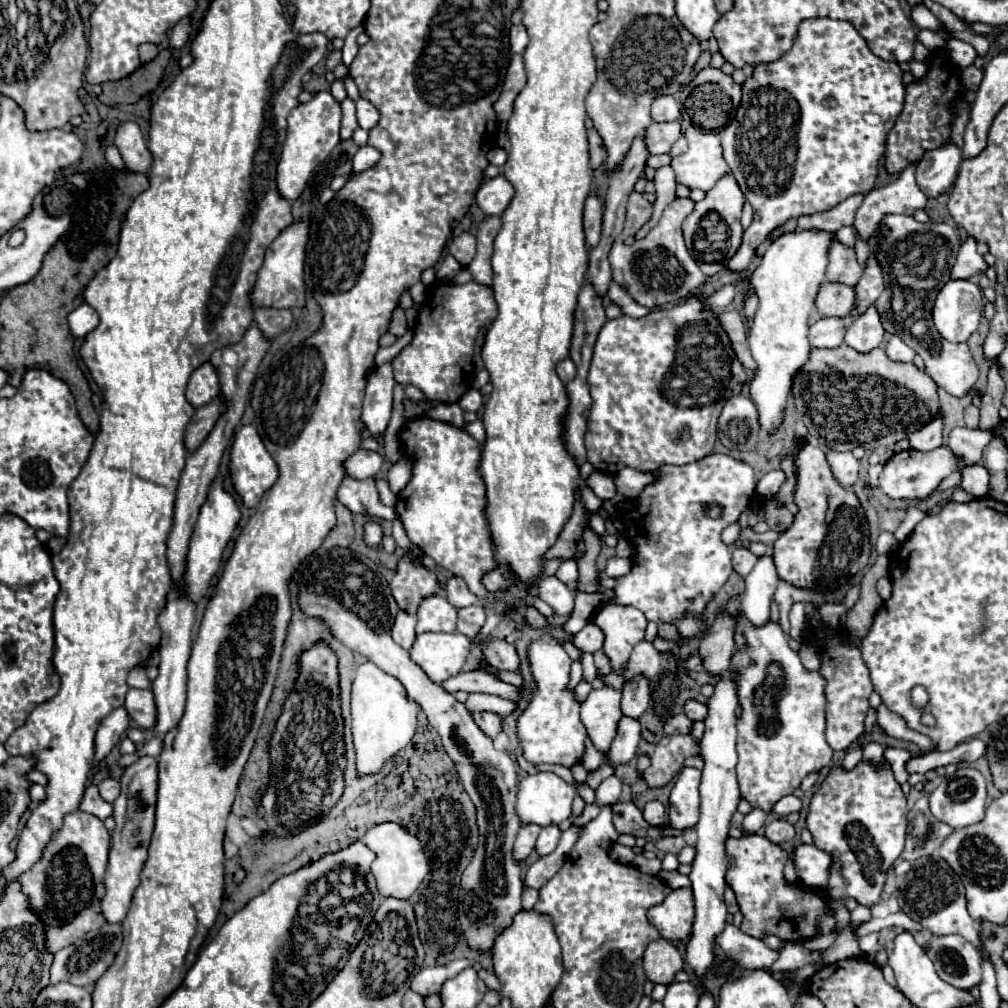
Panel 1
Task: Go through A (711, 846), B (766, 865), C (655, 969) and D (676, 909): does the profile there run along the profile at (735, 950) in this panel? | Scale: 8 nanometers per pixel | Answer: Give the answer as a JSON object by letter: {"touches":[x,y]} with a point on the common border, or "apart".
{"A":{"touches":[720,932]},"B":{"touches":[750,934]},"C":"apart","D":"apart"}

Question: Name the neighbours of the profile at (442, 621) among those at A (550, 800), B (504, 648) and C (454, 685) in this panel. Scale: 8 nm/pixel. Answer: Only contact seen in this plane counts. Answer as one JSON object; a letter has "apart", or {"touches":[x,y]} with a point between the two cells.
{"A":"apart","B":"apart","C":"apart"}

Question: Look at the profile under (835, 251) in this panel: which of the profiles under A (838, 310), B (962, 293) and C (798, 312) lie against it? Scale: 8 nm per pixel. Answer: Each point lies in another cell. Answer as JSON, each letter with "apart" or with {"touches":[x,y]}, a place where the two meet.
{"A":{"touches":[841,282]},"B":"apart","C":{"touches":[827,260]}}

